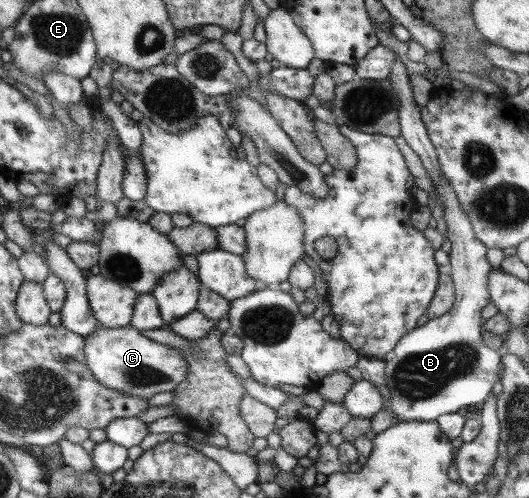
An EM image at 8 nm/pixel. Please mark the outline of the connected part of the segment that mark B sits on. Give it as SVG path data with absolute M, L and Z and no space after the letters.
M395 54L387 78L390 78L390 86L392 86L394 96L398 96L398 100L400 100L400 109L398 109L399 136L414 151L414 154L418 155L432 186L435 186L435 190L443 203L442 210L444 211L444 221L446 221L447 238L451 245L447 254L449 257L447 271L453 282L454 303L443 316L428 320L423 326L404 333L404 336L400 337L391 352L386 354L384 357L384 378L386 378L386 388L390 392L390 398L388 398L388 402L384 402L381 410L386 410L392 416L396 416L398 423L410 422L410 420L432 422L440 414L456 413L461 408L470 408L476 406L476 404L482 404L491 393L492 384L499 380L498 363L502 358L498 356L496 350L487 348L482 342L481 335L481 323L483 322L481 311L490 300L490 294L488 294L488 288L486 288L486 279L488 279L488 273L492 268L485 258L487 249L474 237L468 218L457 204L455 195L447 186L445 178L441 176L440 164L438 164L434 147L428 138L424 123L421 121L419 106L414 105L406 68Z

